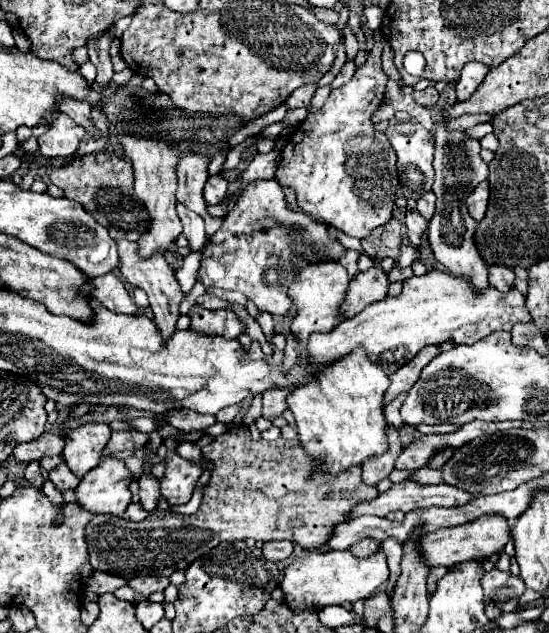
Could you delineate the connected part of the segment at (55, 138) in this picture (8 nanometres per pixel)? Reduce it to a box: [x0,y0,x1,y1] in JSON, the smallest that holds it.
[37,115,83,159]

